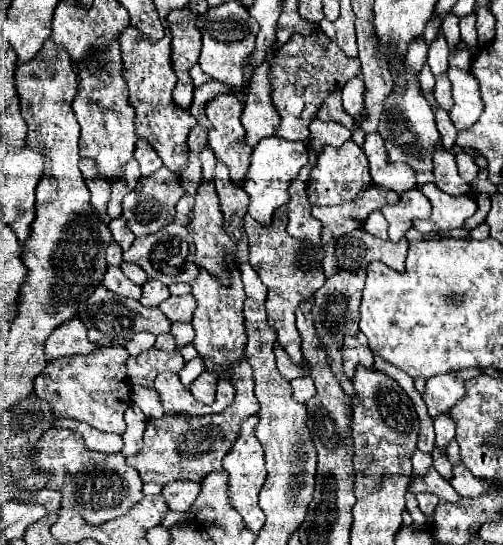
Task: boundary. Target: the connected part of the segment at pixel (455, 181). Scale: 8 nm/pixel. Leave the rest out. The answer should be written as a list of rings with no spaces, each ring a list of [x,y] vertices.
[[[438,145],[438,149],[434,149],[434,177],[436,177],[436,185],[450,195],[466,195],[470,193],[470,183],[462,181],[458,171],[456,171],[456,159],[450,151],[446,151],[442,145]]]

